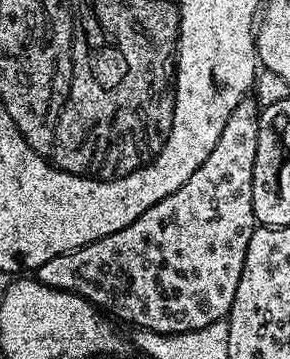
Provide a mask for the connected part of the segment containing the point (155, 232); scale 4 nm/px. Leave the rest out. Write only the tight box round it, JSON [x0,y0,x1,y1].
[37,96,261,334]

